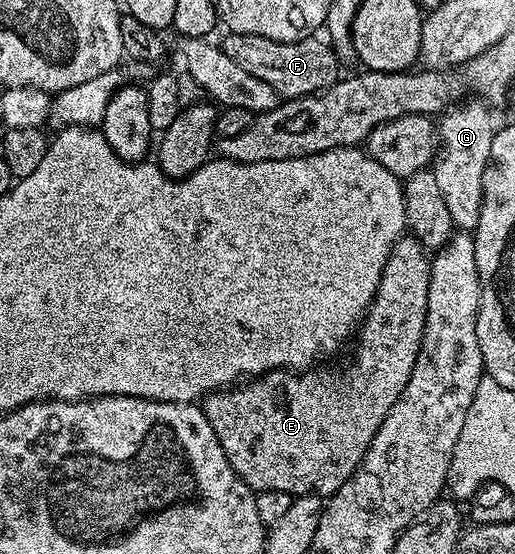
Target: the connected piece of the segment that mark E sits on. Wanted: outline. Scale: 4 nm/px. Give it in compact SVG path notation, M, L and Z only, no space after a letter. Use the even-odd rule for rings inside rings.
M403 235L394 244L394 250L390 253L390 258L386 260L386 266L382 272L382 278L378 284L378 290L374 296L374 301L366 315L362 319L362 324L356 330L356 340L354 345L354 362L342 369L318 369L322 367L311 367L305 371L275 371L263 373L261 377L247 380L245 383L235 384L221 391L206 394L201 402L201 409L206 413L208 423L212 423L212 431L216 431L216 439L220 439L220 447L224 447L224 455L228 455L228 463L236 476L248 486L249 489L258 493L264 491L284 491L291 495L317 495L322 499L329 499L334 496L340 487L344 487L347 479L354 476L355 471L360 468L364 455L372 443L372 439L377 435L379 427L384 423L388 411L392 411L392 403L400 399L404 387L408 387L408 379L412 379L412 371L416 367L416 359L420 355L422 346L422 336L426 326L426 312L428 311L428 283L430 282L431 258L427 250L422 248L419 241L412 235Z

